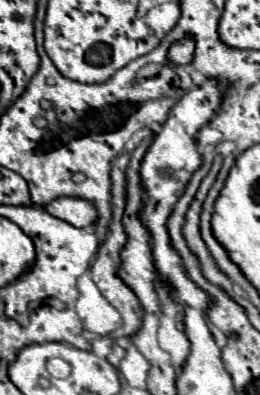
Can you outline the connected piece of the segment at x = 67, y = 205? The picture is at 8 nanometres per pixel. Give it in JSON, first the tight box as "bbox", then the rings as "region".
{"bbox":[47,198,97,228],"region":[[[57,198],[51,204],[47,204],[47,212],[77,228],[91,226],[97,220],[95,208],[89,202],[79,200],[79,198]]]}

